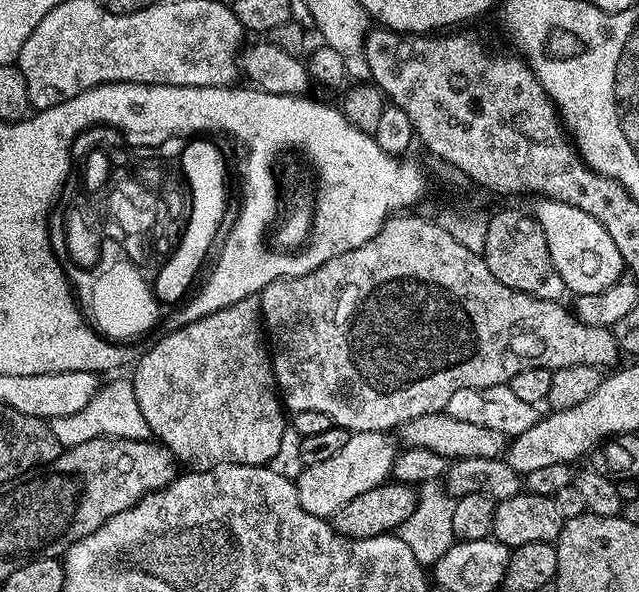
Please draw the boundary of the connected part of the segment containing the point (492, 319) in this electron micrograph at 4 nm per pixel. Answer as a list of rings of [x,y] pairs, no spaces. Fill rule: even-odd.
[[[404,212],[399,216],[393,216],[385,222],[384,227],[378,231],[370,240],[366,240],[366,244],[362,244],[362,248],[354,248],[350,252],[342,252],[342,256],[334,256],[334,260],[326,260],[326,264],[322,264],[322,268],[314,268],[312,272],[297,278],[279,278],[270,284],[266,284],[266,288],[260,291],[258,297],[260,299],[260,307],[262,308],[262,316],[264,317],[264,328],[266,331],[267,341],[270,343],[270,353],[272,356],[272,371],[276,377],[276,388],[280,392],[281,403],[289,411],[292,412],[323,412],[325,416],[330,416],[333,426],[340,426],[342,429],[349,432],[374,432],[375,430],[383,430],[385,432],[395,431],[397,428],[403,428],[410,420],[414,420],[418,416],[426,416],[427,414],[439,414],[445,409],[447,402],[450,400],[454,392],[461,391],[462,388],[490,388],[491,385],[506,384],[514,376],[518,376],[518,372],[526,372],[526,368],[546,368],[547,370],[561,370],[567,366],[577,366],[578,364],[586,364],[597,368],[605,368],[604,366],[615,367],[617,365],[616,357],[621,357],[622,351],[616,345],[616,336],[611,329],[602,326],[591,326],[580,321],[571,309],[567,310],[567,305],[551,302],[550,300],[538,300],[534,296],[530,296],[526,292],[518,292],[514,288],[506,288],[506,284],[502,284],[502,280],[494,280],[494,272],[490,272],[490,268],[484,263],[483,257],[474,252],[470,252],[470,248],[466,248],[466,244],[458,244],[458,240],[454,240],[454,236],[450,236],[450,232],[446,232],[446,228],[442,228],[435,220],[427,217],[412,214],[416,212]]]

